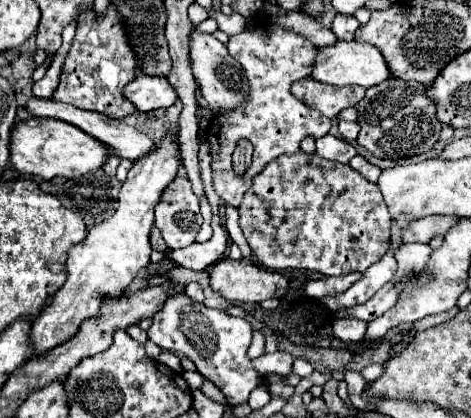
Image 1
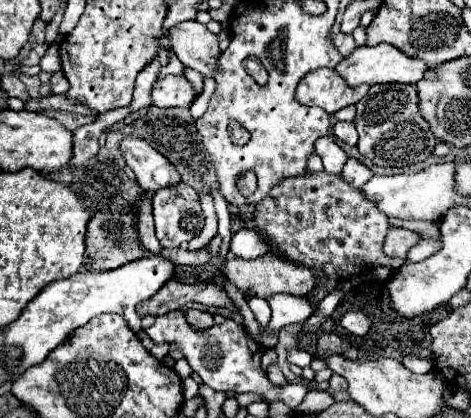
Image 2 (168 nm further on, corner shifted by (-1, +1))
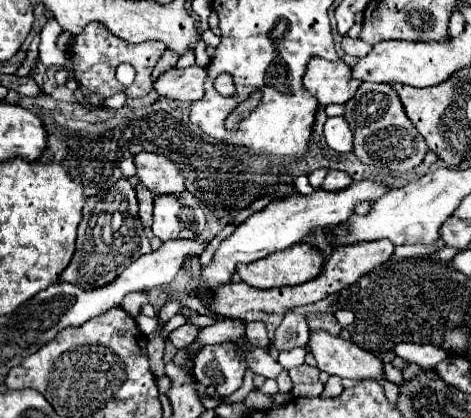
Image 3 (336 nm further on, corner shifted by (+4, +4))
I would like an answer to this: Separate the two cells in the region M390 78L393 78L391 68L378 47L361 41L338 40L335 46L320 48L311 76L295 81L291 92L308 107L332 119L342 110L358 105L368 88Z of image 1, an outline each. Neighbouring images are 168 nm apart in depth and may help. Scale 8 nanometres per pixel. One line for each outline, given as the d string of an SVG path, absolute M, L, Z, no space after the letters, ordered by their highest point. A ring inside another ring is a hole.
M338 40L335 46L320 48L316 62L314 62L311 77L317 79L320 83L335 87L356 85L365 87L366 90L379 85L379 83L383 83L387 79L393 78L387 59L385 59L384 54L382 54L378 47L355 40Z
M311 76L295 81L291 92L308 107L316 108L326 118L334 118L347 108L358 105L364 99L366 88L356 85L335 87L320 83Z

